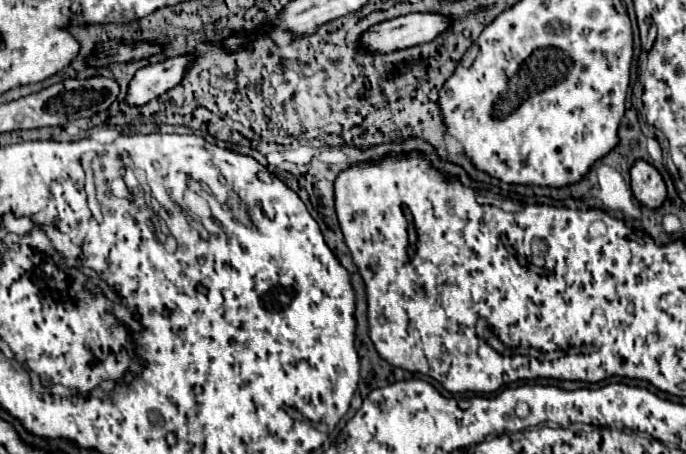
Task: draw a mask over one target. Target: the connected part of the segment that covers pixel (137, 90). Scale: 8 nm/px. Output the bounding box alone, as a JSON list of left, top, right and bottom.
[124,57,192,107]

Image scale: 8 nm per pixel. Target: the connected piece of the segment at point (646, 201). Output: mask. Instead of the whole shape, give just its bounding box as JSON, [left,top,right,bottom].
[630,161,666,209]

